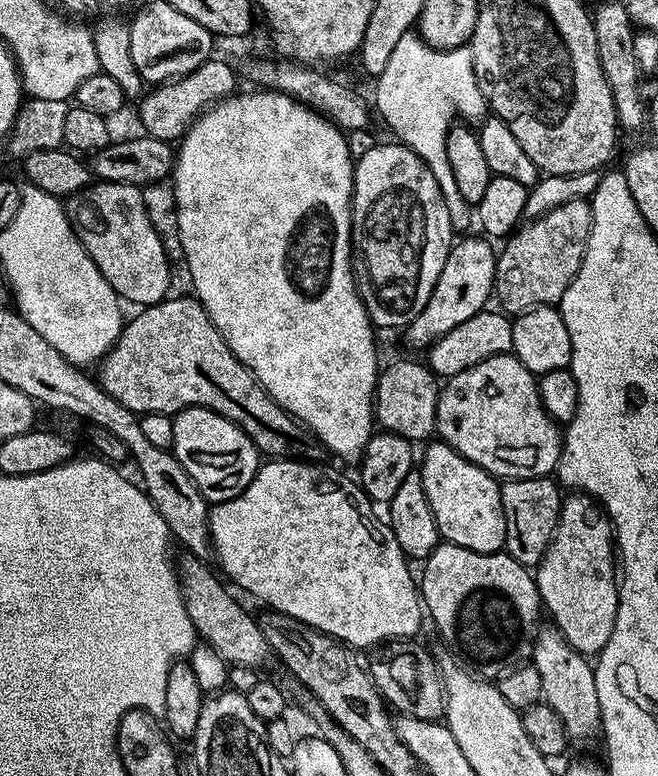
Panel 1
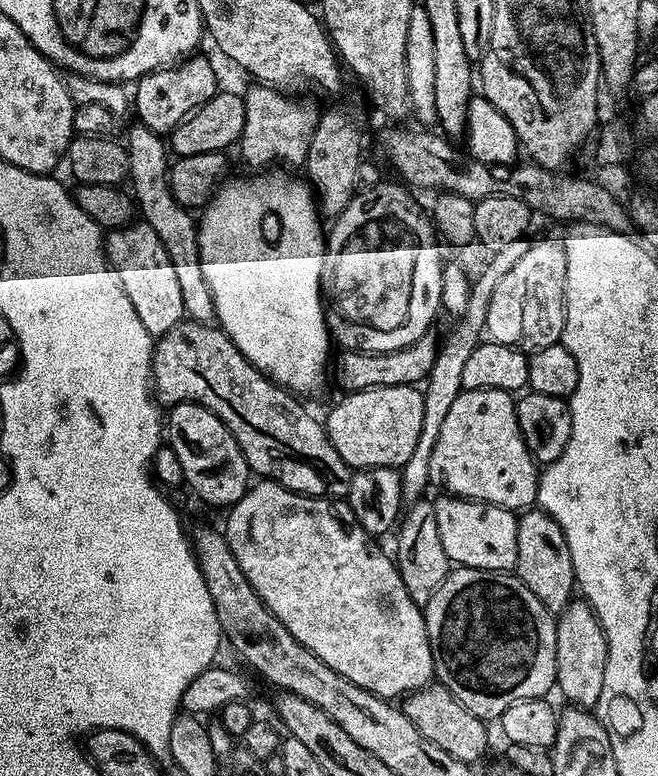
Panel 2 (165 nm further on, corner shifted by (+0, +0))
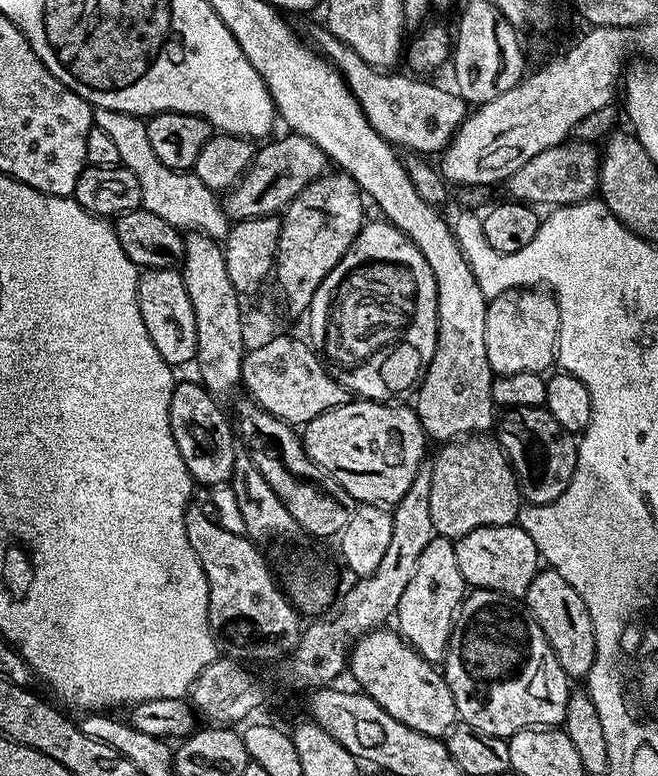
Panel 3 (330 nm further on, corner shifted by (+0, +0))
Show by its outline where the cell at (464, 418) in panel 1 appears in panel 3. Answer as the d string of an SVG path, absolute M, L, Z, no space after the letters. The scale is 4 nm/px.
M473 434L445 443L441 448L444 449L437 454L436 460L431 461L433 478L430 489L430 521L433 522L435 535L455 542L470 534L470 530L517 523L522 507L520 484L516 481L508 455L500 449L499 440L488 434Z

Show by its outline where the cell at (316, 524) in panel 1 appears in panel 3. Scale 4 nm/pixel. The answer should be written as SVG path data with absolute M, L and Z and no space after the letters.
M373 630L355 641L350 651L350 674L357 680L359 691L374 698L390 718L398 718L402 726L427 736L443 737L453 731L458 717L454 694L444 680L443 671L421 658L404 641L399 631Z

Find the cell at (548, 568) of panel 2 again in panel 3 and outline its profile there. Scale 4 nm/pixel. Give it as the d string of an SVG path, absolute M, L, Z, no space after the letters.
M548 566L537 571L522 600L528 615L538 622L542 634L546 634L546 642L550 642L564 673L570 678L587 677L596 661L596 635L590 610L586 610L582 594L578 594L578 590L574 590L574 586L570 586L562 574Z

